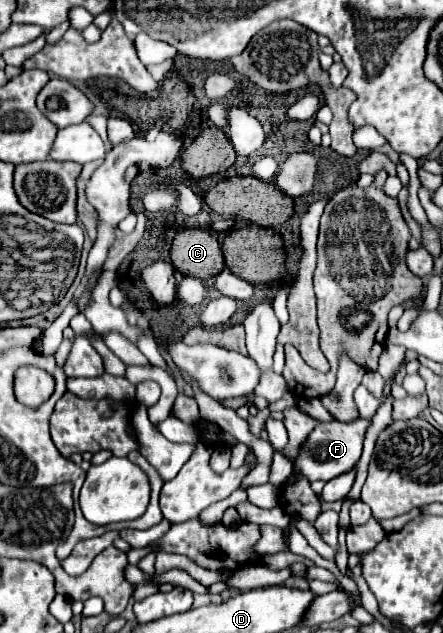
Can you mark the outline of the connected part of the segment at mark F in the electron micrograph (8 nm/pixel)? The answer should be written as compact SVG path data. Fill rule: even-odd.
M363 418L355 420L355 424L343 424L343 422L319 424L315 432L311 432L307 446L303 446L303 454L299 454L299 460L295 460L295 464L299 464L299 470L307 476L309 482L315 482L315 480L329 482L339 474L353 470L361 458L363 440L369 424L371 420L363 420Z

